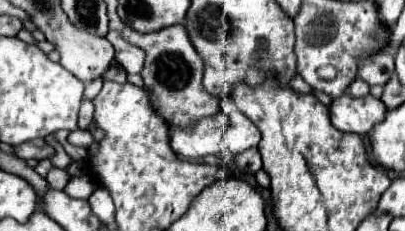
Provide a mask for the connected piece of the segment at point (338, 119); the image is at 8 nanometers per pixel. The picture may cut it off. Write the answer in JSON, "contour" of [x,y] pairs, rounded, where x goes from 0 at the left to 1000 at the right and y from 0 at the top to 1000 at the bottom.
{"contour":[[[844,411],[844,429],[830,429],[815,455],[825,550],[879,584],[909,584],[928,532],[948,524],[953,481],[953,455],[919,411],[904,411],[894,429]]]}

